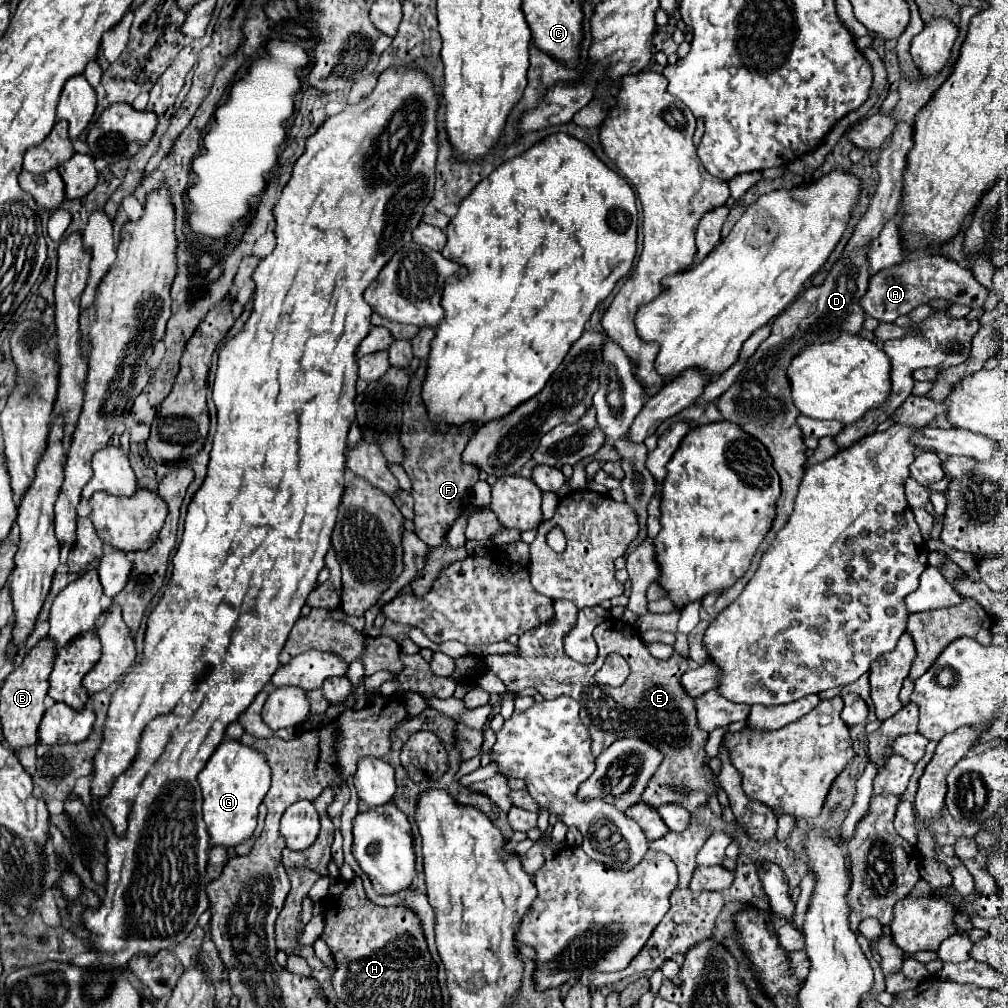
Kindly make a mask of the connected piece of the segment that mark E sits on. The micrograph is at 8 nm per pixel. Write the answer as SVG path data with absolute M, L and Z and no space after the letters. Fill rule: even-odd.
M554 601L554 617L520 637L520 655L488 655L488 671L496 673L509 691L534 687L544 699L556 699L562 695L576 699L580 703L582 723L588 727L592 739L594 757L624 737L636 737L656 747L664 755L664 761L650 777L642 801L654 809L664 803L680 803L694 815L708 805L710 797L718 795L718 783L712 767L706 763L704 747L708 733L698 725L696 699L690 697L680 683L690 659L676 651L664 661L652 657L634 627L626 623L622 625L618 619L610 617L594 629L598 659L592 665L580 665L562 649L562 637L574 627L578 611L572 601ZM609 653L620 653L630 663L630 675L620 687L604 687L594 681L594 673L602 667Z

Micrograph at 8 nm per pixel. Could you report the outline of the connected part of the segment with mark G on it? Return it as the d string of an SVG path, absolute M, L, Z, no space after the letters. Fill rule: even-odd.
M224 739L200 771L198 781L204 795L204 823L208 827L210 845L230 849L248 841L256 829L258 805L270 789L270 767L266 765L264 755L242 743Z

